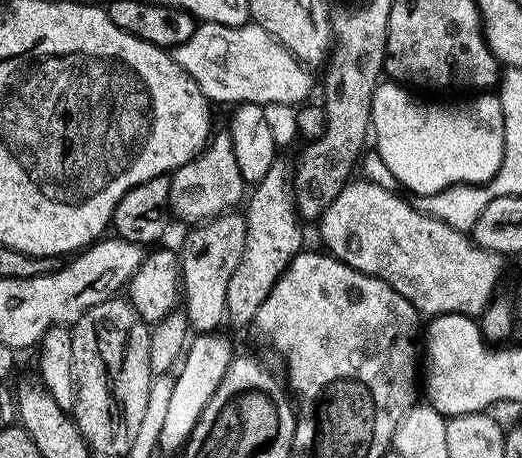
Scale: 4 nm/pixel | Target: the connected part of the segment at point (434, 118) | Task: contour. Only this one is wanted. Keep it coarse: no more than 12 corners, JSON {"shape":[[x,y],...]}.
{"shape":[[396,82],[371,136],[414,197],[480,186],[505,149],[500,95],[425,104]]}

